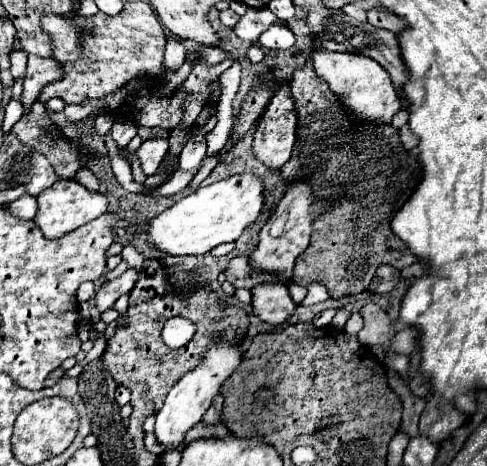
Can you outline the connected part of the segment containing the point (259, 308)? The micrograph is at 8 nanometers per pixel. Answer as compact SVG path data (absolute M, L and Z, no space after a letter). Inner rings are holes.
M283 282L257 284L253 290L253 314L269 324L283 324L295 312L295 302L291 300L287 286Z

